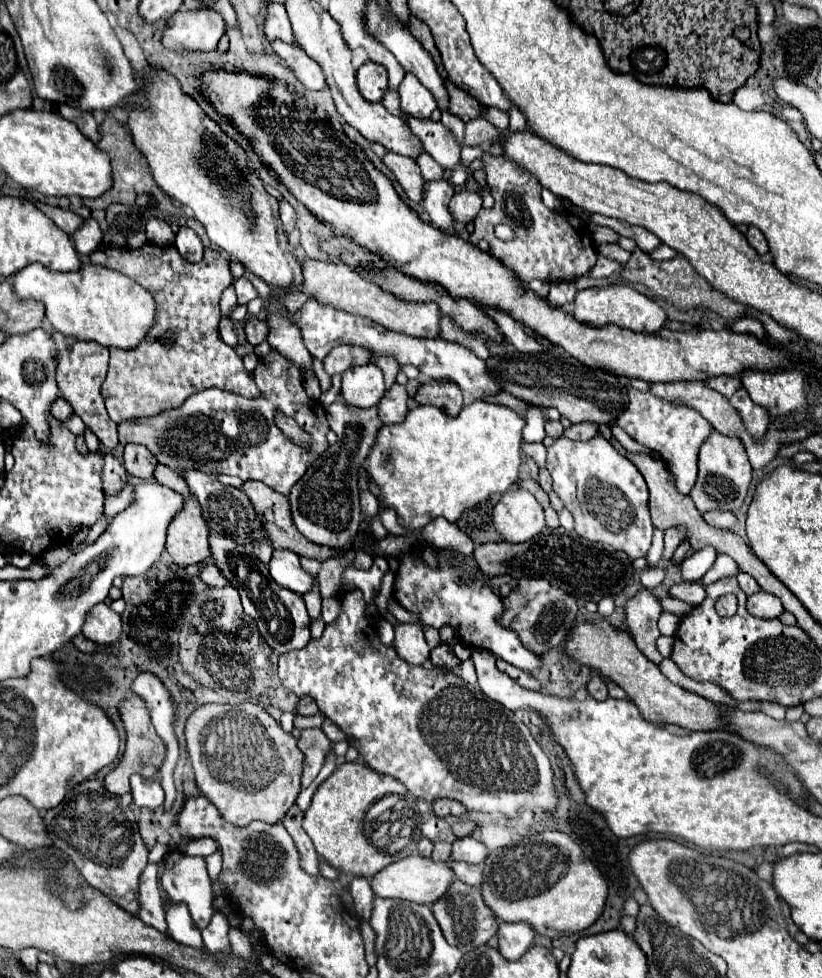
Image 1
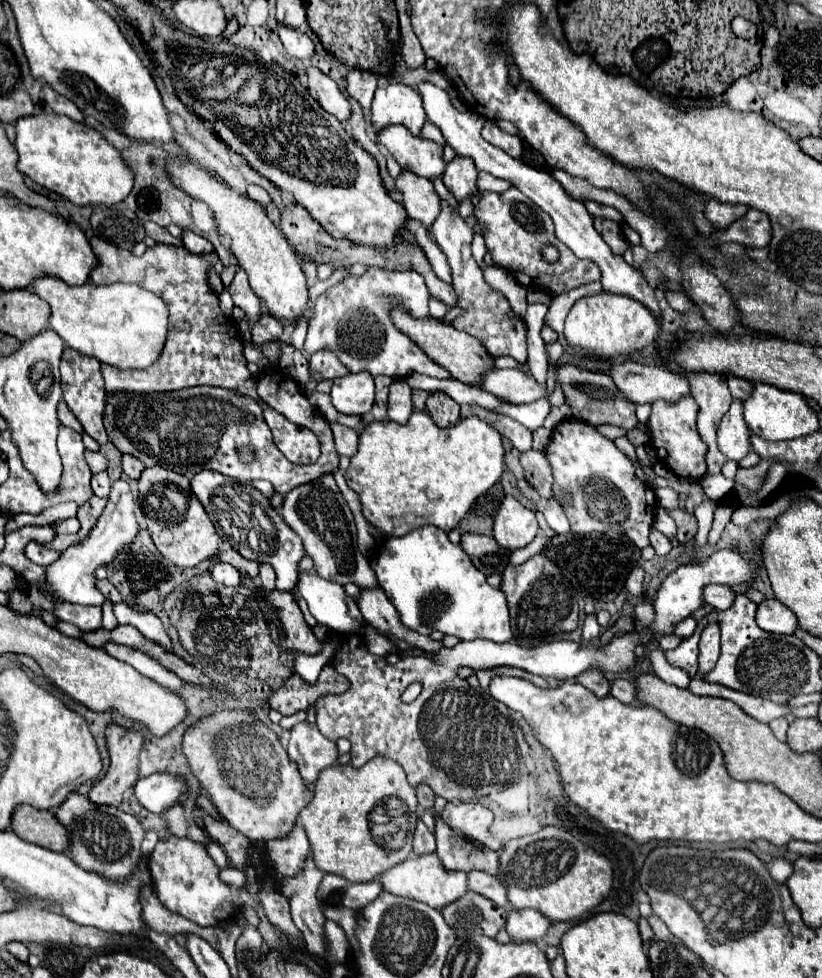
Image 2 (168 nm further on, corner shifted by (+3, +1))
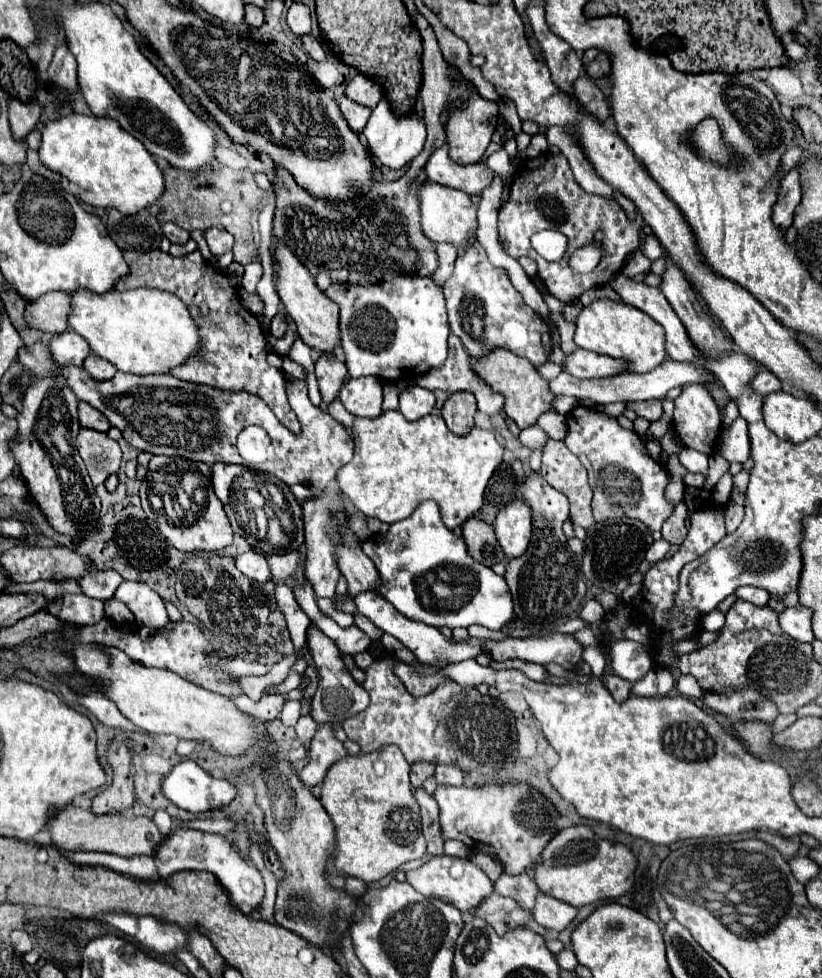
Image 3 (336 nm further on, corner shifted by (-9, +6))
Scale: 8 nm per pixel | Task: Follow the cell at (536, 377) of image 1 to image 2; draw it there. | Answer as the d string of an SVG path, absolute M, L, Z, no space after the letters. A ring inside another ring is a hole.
M564 363L564 365L554 365L554 377L564 393L568 407L572 409L572 419L584 421L586 425L610 423L610 425L618 425L626 431L636 427L638 419L634 413L634 403L624 399L622 391L616 389L614 381L610 379L608 373L596 373L596 371L588 371L588 369L580 369L576 365Z

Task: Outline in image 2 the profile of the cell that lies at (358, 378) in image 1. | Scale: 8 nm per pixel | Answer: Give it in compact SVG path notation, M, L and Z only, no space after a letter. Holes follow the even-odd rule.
M368 371L340 377L334 381L330 397L340 413L364 415L374 405L374 377Z

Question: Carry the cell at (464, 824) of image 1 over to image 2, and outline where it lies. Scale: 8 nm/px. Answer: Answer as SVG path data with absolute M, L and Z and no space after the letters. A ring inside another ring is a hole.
M448 803L442 819L446 825L450 825L454 831L466 835L468 839L474 839L490 849L500 849L500 843L490 835L488 827L494 819L494 815L484 809L480 803Z

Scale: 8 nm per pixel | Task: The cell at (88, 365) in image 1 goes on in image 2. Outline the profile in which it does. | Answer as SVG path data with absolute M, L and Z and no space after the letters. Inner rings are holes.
M66 347L60 363L60 375L62 375L62 395L76 419L82 423L84 431L98 443L106 445L108 435L104 427L104 407L106 407L106 391L104 391L104 381L100 379L100 361L90 355L82 355L76 349Z

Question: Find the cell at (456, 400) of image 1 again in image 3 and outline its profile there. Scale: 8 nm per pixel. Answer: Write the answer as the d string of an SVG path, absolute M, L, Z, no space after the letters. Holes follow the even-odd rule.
M468 392L452 394L442 408L442 418L446 426L458 436L466 436L474 428L474 414L476 398L472 398L472 394Z

